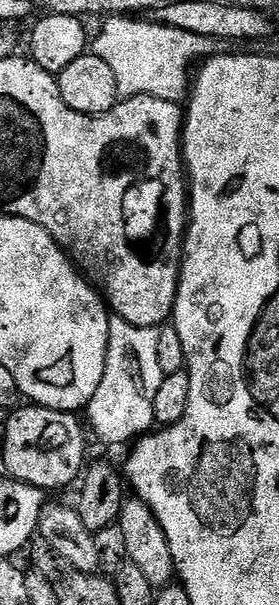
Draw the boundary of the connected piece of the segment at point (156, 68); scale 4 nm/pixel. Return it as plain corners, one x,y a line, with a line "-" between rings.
110,17
103,23
98,36
93,36
92,54
112,68
119,100
147,95
181,104
192,87
189,67
209,59
220,47
219,40
196,37
196,33
184,33
184,29
172,29
146,17

